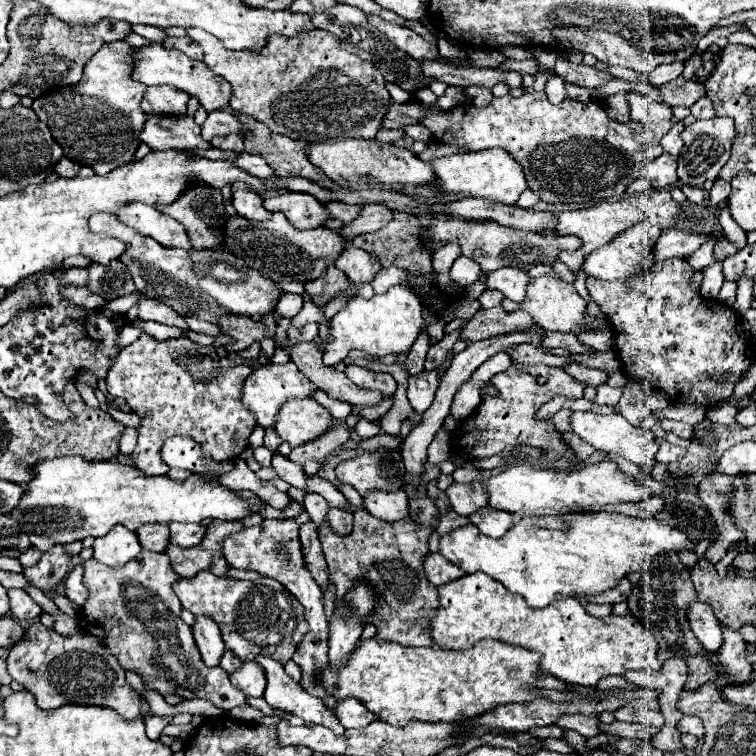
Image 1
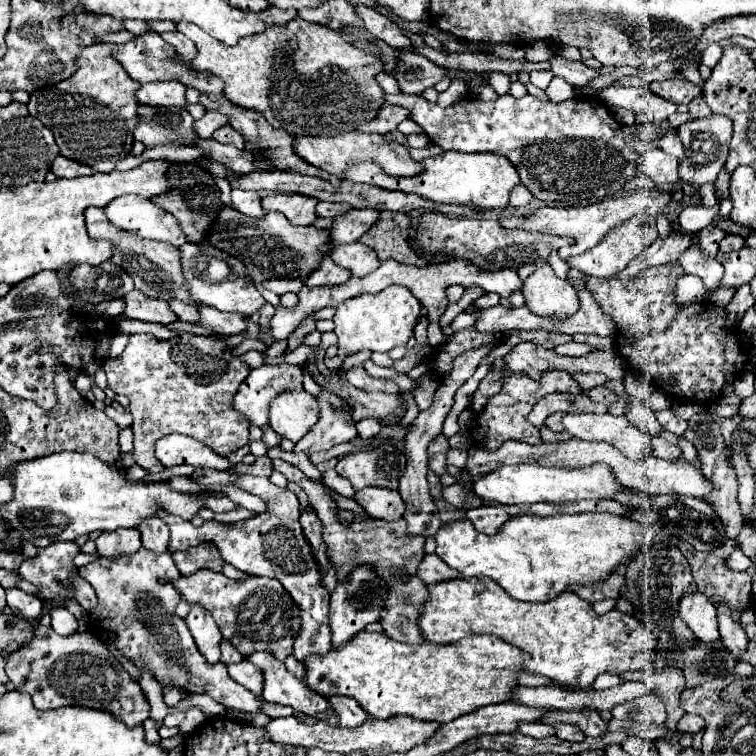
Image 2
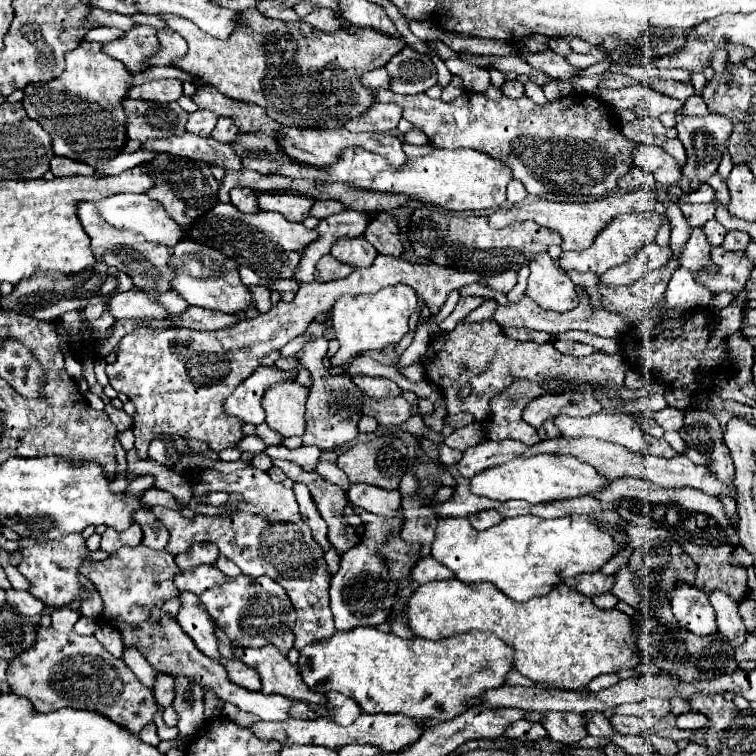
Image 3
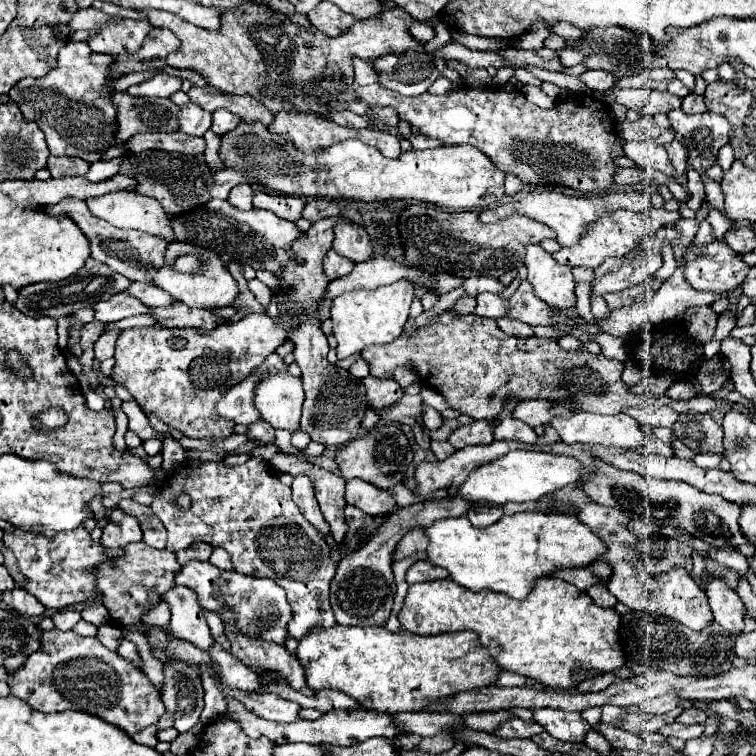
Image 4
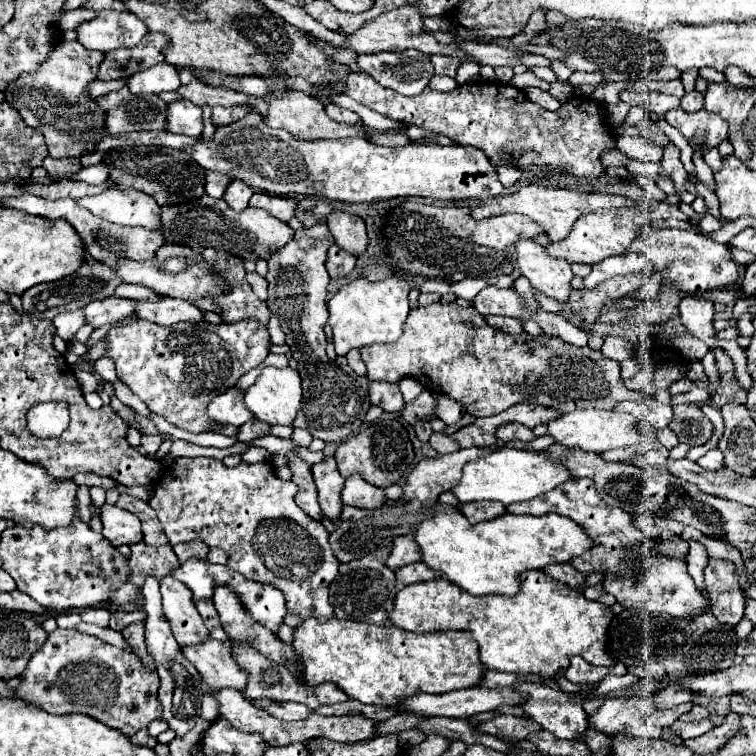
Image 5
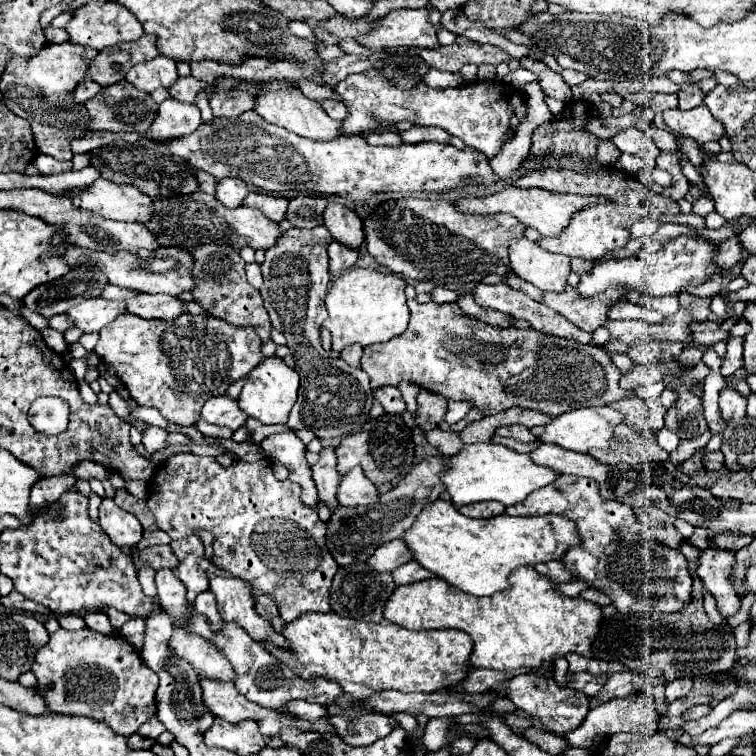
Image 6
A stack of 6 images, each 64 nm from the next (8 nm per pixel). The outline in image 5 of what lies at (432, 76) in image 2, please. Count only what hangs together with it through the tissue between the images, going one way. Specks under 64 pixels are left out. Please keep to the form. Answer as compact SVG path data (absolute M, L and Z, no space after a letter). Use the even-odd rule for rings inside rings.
M416 50L358 54L356 62L362 72L404 96L420 94L434 74L430 56Z

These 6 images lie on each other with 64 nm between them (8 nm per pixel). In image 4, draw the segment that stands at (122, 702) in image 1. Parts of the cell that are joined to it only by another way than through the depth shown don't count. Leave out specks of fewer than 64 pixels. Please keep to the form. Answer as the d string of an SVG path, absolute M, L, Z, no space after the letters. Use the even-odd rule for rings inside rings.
M50 630L42 634L42 646L28 656L24 666L10 674L10 690L40 712L80 710L102 718L128 736L156 724L164 714L158 688L130 660L108 650L98 638L84 638L72 630Z

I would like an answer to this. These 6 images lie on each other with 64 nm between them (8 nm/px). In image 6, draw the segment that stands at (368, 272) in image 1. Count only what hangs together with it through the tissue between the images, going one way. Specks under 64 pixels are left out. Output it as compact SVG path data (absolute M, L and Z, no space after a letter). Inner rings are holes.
M334 196L328 198L328 206L324 210L324 224L330 230L334 240L338 240L350 248L358 248L364 242L360 216L354 210L350 210L348 206L336 202Z

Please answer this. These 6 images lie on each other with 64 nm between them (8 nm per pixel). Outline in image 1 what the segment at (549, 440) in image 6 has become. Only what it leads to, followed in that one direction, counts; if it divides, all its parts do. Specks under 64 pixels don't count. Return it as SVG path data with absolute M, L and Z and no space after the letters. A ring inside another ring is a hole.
M574 412L570 416L570 426L572 432L578 434L584 442L592 444L596 450L604 450L604 452L614 452L638 466L646 466L654 460L656 452L658 452L658 444L652 436L652 432L646 432L642 428L632 426L630 422L626 422L626 418L622 418L620 414L608 414L608 416L600 416L594 412Z

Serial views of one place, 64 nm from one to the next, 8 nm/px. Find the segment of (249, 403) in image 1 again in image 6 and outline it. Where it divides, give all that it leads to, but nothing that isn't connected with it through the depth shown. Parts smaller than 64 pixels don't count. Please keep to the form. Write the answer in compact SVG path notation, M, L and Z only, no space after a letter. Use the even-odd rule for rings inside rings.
M216 396L206 400L206 404L202 406L202 418L210 424L216 426L226 426L230 430L240 428L246 422L246 414L238 408L236 400L230 400L228 396Z

